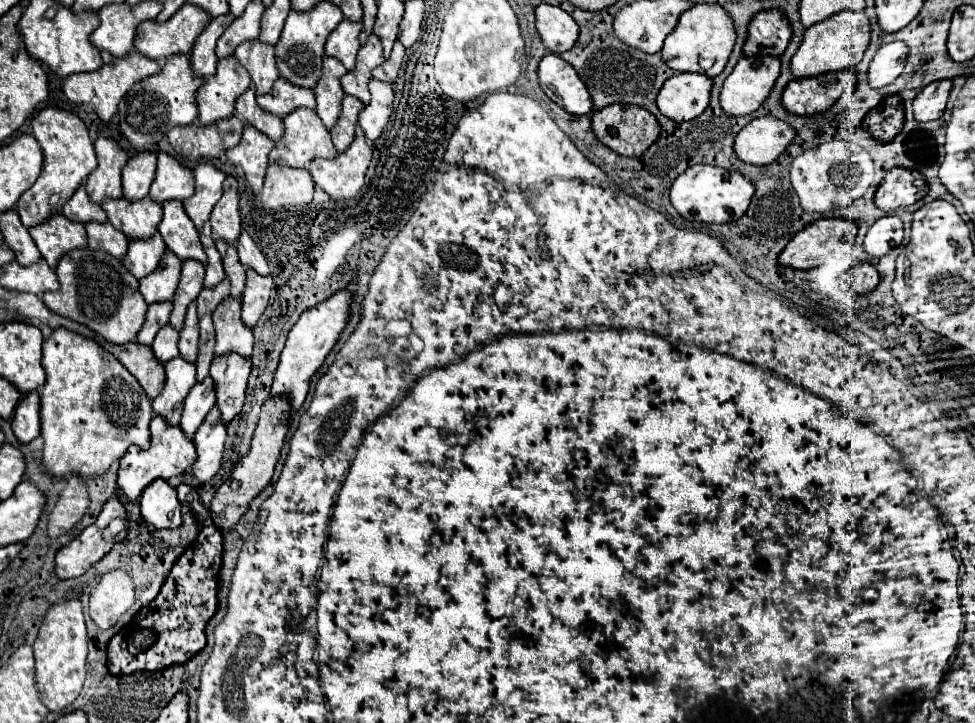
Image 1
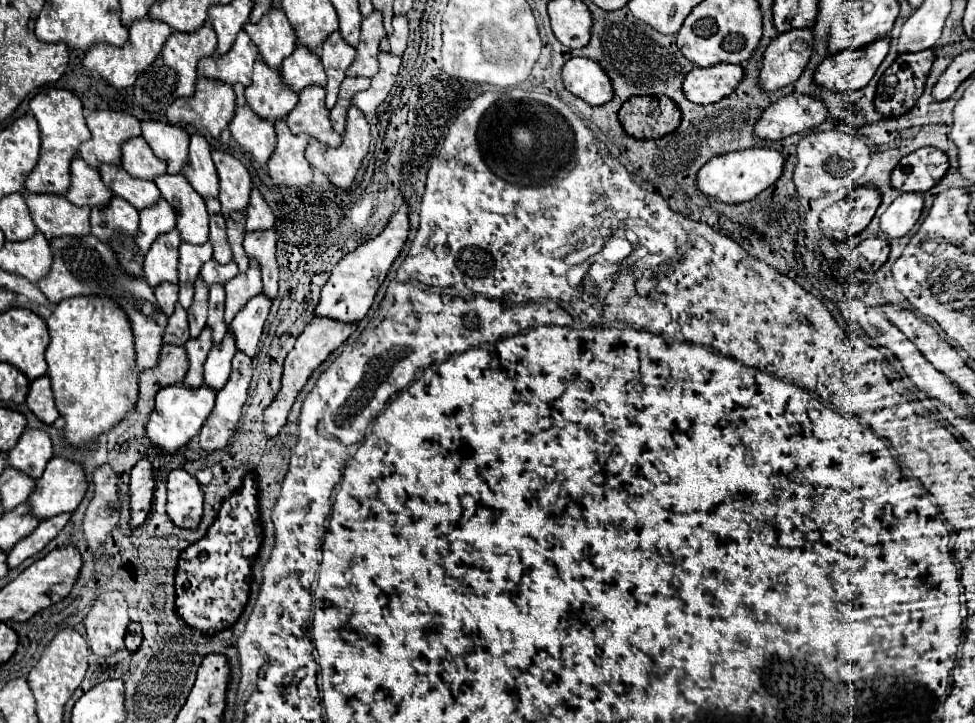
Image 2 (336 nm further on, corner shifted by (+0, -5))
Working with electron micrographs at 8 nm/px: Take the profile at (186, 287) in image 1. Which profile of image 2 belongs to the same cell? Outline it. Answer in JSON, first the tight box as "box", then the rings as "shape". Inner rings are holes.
{"box":[178,243,212,309],"shape":[[[182,243],[180,245],[180,263],[178,263],[178,273],[180,273],[180,297],[178,303],[184,309],[190,309],[192,295],[194,295],[194,283],[198,279],[200,267],[212,259],[212,245],[190,245]]]}

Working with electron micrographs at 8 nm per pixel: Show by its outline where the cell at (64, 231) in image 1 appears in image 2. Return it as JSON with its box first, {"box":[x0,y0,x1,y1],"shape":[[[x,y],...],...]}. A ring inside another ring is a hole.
{"box":[24,193,90,239],"shape":[[[24,193],[26,205],[30,209],[32,221],[38,231],[48,239],[56,239],[62,235],[88,235],[90,209],[76,207],[66,197],[58,195],[28,195]]]}

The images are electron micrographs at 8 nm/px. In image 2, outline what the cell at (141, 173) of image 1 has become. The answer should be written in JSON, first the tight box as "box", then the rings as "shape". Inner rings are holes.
{"box":[122,137,166,181],"shape":[[[134,137],[132,141],[126,141],[122,145],[122,167],[132,177],[146,181],[154,181],[158,175],[166,173],[166,163],[154,157],[144,137]]]}

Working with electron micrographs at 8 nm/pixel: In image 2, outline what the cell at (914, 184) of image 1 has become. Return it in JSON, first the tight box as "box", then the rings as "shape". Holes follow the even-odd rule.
{"box":[890,147,948,193],"shape":[[[924,147],[906,155],[892,171],[890,185],[902,193],[926,193],[946,173],[948,157],[940,149]]]}

